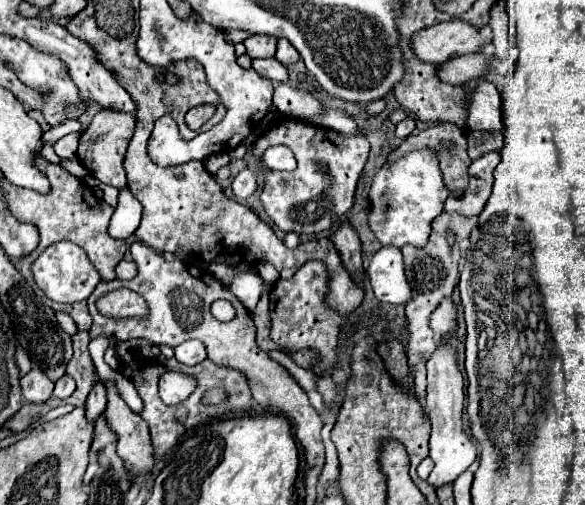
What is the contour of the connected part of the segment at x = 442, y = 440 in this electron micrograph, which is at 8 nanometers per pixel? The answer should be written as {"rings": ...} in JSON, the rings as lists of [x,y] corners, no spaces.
{"rings":[[[452,298],[442,300],[442,304],[430,316],[430,328],[440,338],[434,356],[428,360],[428,396],[426,404],[430,408],[430,422],[432,422],[432,436],[430,436],[430,458],[434,460],[434,470],[428,476],[432,486],[442,486],[446,482],[454,482],[474,460],[476,460],[476,446],[464,434],[462,428],[462,410],[464,410],[464,382],[462,374],[456,368],[456,352],[450,344],[456,328],[456,308]]]}

